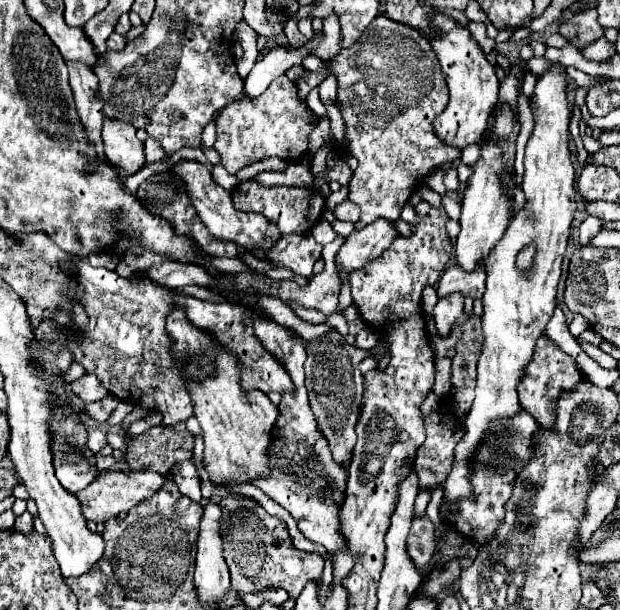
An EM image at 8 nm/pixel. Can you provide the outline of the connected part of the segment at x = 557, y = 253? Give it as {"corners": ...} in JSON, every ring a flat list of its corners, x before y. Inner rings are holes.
{"corners":[[551,69,549,73,545,73,535,87,535,97,533,97,533,105,535,105,535,129,531,133,531,139,527,143,527,151,525,151,525,177,523,177,523,193,525,193,525,205,523,209,513,217,509,229,505,231,505,235,501,237,501,241,491,249,491,253,487,255,487,259,483,261,485,265,485,273,487,273,487,281,485,281,485,293,483,293,483,315,481,315,481,323,483,323,483,351,481,357,477,361,477,385,475,385,475,401,473,407,467,415,465,427,467,433,465,437,457,443,457,455,455,455,455,463,453,469,445,481,445,499,447,501,457,501,457,499,473,499,473,491,469,485,469,463,473,453,477,451,481,439,485,437,485,433,489,431,489,423,493,423,495,419,501,417,513,417,521,405,519,405,519,397,517,397,517,383,523,375,525,365,531,361,531,355,535,351,535,341,543,335,545,325,549,323,549,319,553,317,555,311,555,293,557,293,557,281,561,275,561,261,565,255,565,247,569,241,569,229,571,229,571,221,575,215,575,169,571,165,571,153,567,147,567,139,569,139,569,119,571,119,571,111,569,111,569,101,567,101,567,93,565,93,565,79,567,75,561,73,559,69],[527,245,535,245,535,259,531,269,521,271,515,265,517,253,527,247]]}

